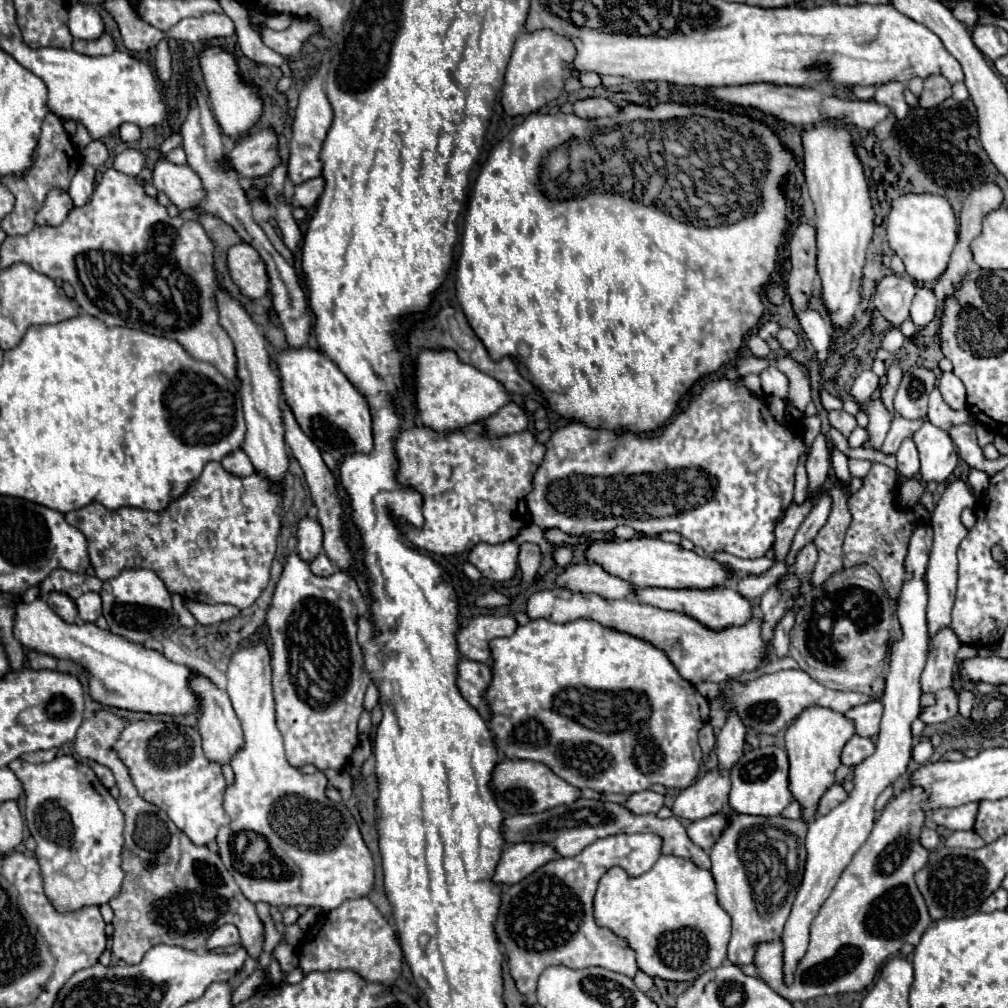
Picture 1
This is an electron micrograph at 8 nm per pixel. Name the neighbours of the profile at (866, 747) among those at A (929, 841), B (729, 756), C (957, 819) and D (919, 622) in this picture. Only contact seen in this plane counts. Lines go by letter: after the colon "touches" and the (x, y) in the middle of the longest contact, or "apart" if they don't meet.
A: apart
B: apart
C: apart
D: touches (866, 757)

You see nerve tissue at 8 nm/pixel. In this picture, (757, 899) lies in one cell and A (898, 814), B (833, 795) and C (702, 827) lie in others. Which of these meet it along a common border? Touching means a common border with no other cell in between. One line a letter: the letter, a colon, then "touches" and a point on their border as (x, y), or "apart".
A: touches (760, 943)
B: apart
C: touches (722, 832)

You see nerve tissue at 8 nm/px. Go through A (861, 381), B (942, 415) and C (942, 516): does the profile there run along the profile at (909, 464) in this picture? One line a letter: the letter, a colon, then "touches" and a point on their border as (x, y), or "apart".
A: apart
B: apart
C: apart

